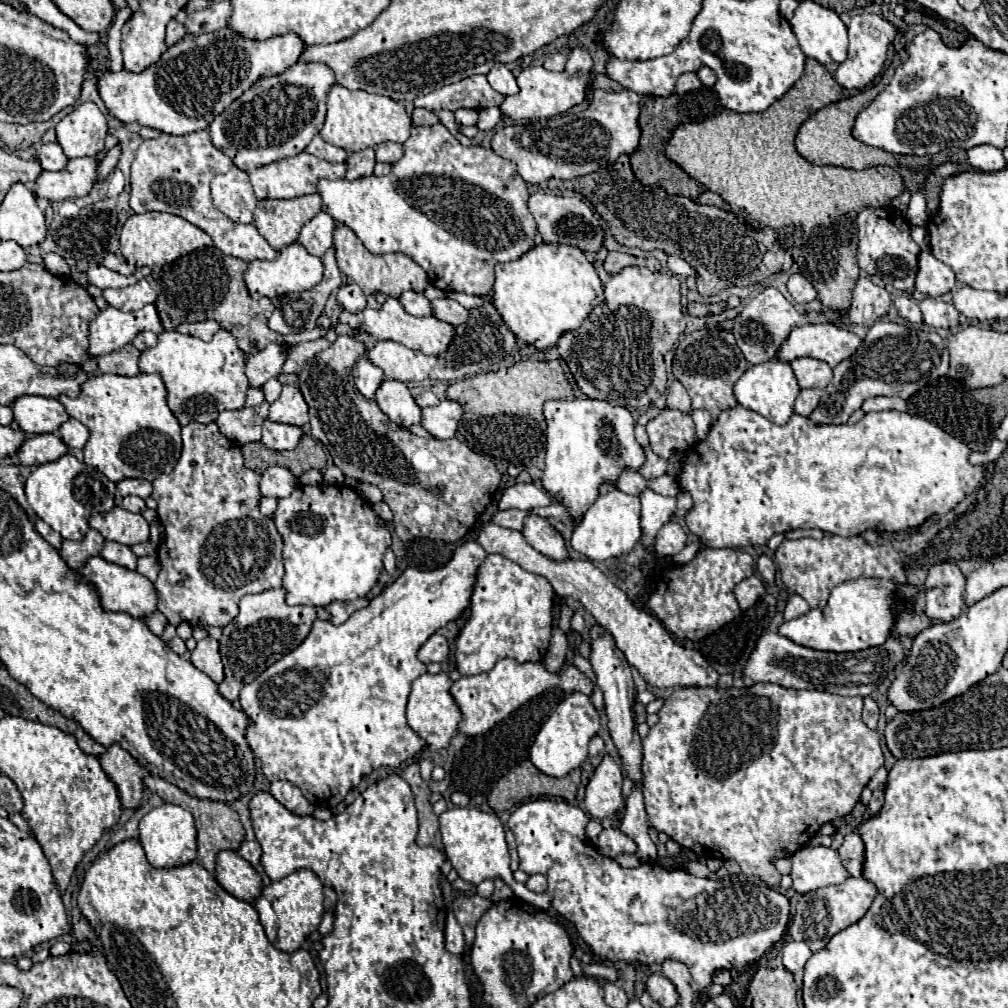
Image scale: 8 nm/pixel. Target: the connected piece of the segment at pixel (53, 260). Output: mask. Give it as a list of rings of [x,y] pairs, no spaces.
[[[46,254],[44,268],[48,268],[48,272],[52,272],[54,276],[70,276],[70,266],[60,254]]]

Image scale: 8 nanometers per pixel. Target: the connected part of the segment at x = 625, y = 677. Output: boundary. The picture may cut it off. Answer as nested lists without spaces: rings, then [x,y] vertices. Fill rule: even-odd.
[[[594,624],[590,628],[590,662],[596,674],[596,682],[600,686],[600,690],[604,692],[604,710],[608,716],[608,730],[610,730],[610,738],[620,754],[622,766],[626,770],[626,776],[636,784],[642,782],[642,744],[640,744],[640,736],[636,732],[636,724],[634,724],[634,682],[632,682],[632,670],[630,664],[626,662],[626,656],[618,650],[614,638],[610,632],[606,632],[606,628],[602,628],[600,624]]]

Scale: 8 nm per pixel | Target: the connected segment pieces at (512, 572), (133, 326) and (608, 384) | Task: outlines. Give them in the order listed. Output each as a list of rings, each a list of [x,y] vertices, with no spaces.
[[[488,554],[476,572],[470,608],[472,614],[460,630],[454,650],[456,668],[462,676],[488,672],[502,658],[536,662],[546,656],[552,632],[554,590],[544,576],[526,572],[500,554]]]
[[[146,304],[144,308],[128,314],[108,306],[90,324],[90,354],[102,356],[122,350],[144,330],[150,330],[154,334],[160,334],[164,330],[154,304]]]
[[[644,266],[624,268],[614,274],[604,286],[606,306],[612,312],[610,318],[596,318],[592,324],[582,324],[578,332],[568,332],[558,342],[558,354],[570,366],[578,388],[596,400],[606,400],[612,406],[646,408],[666,392],[666,364],[664,354],[678,342],[686,328],[686,320],[680,308],[680,282],[672,274],[650,272]]]

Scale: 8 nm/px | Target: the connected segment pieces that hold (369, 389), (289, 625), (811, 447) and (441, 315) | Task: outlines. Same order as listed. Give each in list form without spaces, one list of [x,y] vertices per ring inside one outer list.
[[[362,356],[362,358],[356,362],[356,368],[354,368],[352,376],[354,376],[356,390],[358,390],[364,398],[374,400],[374,394],[376,394],[378,386],[380,386],[382,380],[384,380],[384,374],[380,372],[380,368],[376,368],[366,356]]]
[[[272,588],[268,592],[244,596],[240,600],[240,614],[232,624],[224,626],[220,640],[226,678],[222,684],[218,684],[218,692],[226,700],[234,702],[244,684],[252,682],[260,672],[264,672],[268,666],[272,666],[304,642],[314,620],[320,616],[318,612],[320,608],[314,606],[288,606],[284,588]]]
[[[736,406],[722,412],[708,438],[686,452],[678,486],[694,498],[692,512],[686,514],[690,532],[712,548],[766,544],[772,534],[796,528],[820,528],[838,536],[860,536],[864,530],[900,532],[920,526],[934,514],[948,514],[978,488],[986,468],[970,464],[970,452],[962,440],[926,418],[896,410],[868,412],[852,426],[816,426],[808,418],[792,414],[788,424],[778,426],[758,412]]]
[[[442,298],[442,300],[432,300],[432,306],[434,306],[434,316],[438,320],[444,320],[452,326],[458,326],[458,324],[464,324],[470,316],[468,308],[464,308],[462,304],[458,304],[456,300],[450,300],[450,298]]]

